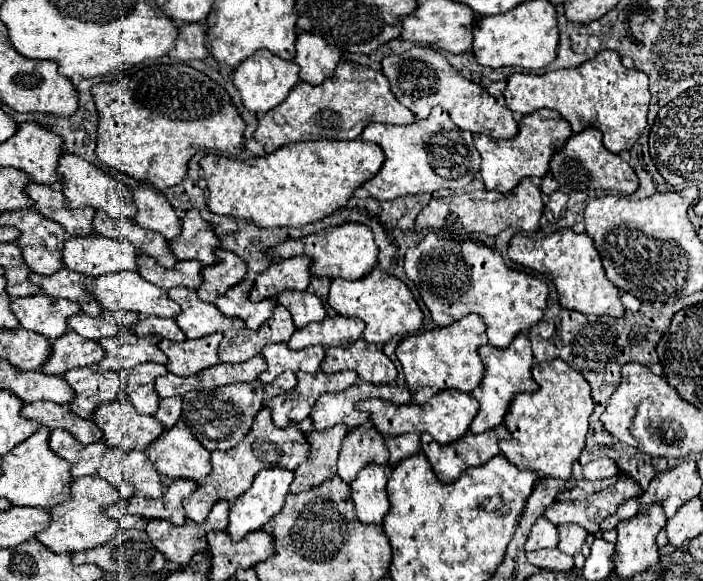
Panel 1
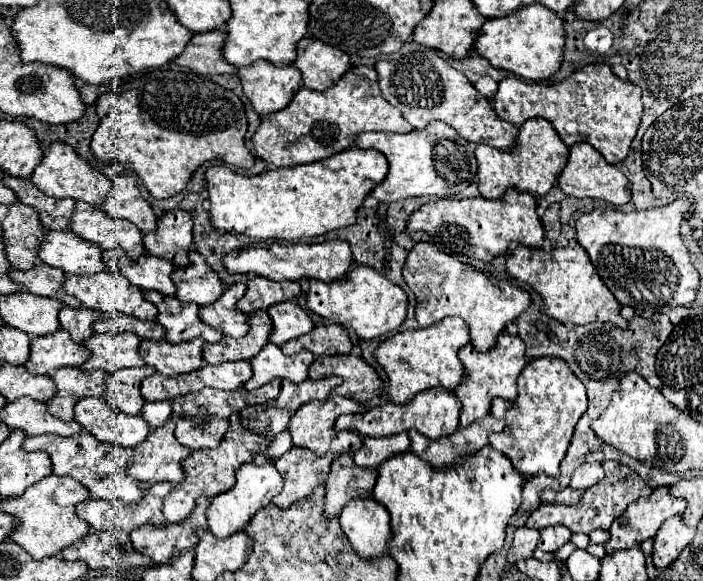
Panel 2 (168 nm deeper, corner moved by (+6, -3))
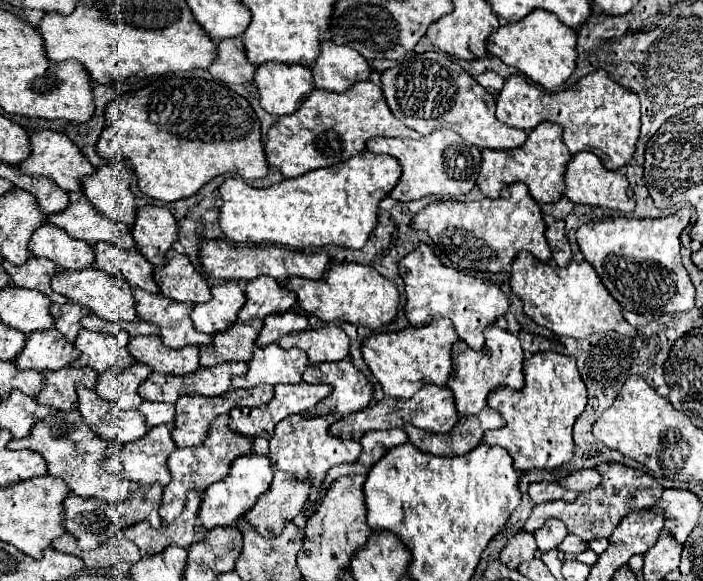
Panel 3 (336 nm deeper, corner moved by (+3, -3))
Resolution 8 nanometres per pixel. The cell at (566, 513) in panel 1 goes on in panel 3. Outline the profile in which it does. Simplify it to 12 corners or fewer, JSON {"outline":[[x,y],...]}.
{"outline":[[601,463],[601,483],[573,503],[535,505],[523,531],[549,517],[591,541],[661,499],[651,475]]}

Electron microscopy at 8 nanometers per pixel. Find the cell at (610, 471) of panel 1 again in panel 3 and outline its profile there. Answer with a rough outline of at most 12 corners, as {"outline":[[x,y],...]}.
{"outline":[[595,469],[573,471],[559,479],[565,489],[583,493],[601,481]]}

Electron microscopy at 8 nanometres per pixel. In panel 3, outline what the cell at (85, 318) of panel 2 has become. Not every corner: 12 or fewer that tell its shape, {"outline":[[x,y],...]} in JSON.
{"outline":[[77,303],[53,305],[55,329],[75,343],[81,317],[91,311]]}

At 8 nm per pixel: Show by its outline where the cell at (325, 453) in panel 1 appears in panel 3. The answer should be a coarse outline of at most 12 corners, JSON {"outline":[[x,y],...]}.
{"outline":[[275,471],[241,515],[259,535],[281,535],[309,497],[309,483]]}

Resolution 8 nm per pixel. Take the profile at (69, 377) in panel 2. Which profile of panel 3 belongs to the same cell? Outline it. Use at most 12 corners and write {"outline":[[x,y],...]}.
{"outline":[[89,367],[47,371],[37,403],[75,409],[75,387],[91,387],[97,373]]}

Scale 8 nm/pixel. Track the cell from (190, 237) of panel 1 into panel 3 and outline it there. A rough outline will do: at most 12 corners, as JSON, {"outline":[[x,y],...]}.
{"outline":[[137,207],[131,235],[151,265],[163,267],[177,241],[167,207]]}

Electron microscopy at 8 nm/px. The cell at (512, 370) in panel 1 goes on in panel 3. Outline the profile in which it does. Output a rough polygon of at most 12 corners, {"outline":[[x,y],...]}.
{"outline":[[489,325],[485,345],[451,349],[461,417],[487,407],[487,395],[523,387],[523,349],[515,335]]}

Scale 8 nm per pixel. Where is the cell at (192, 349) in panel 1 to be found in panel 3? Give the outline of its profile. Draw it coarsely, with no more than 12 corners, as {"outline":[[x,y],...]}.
{"outline":[[157,335],[133,337],[135,361],[157,373],[199,369],[199,347],[169,349]]}

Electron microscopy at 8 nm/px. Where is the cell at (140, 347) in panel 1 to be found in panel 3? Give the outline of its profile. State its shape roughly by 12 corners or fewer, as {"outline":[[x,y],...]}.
{"outline":[[81,329],[75,368],[97,373],[135,363],[113,335]]}

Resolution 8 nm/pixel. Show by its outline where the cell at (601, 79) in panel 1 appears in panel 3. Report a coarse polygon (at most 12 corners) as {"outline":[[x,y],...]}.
{"outline":[[603,69],[547,93],[507,77],[497,119],[563,127],[575,155],[633,159],[639,99]]}

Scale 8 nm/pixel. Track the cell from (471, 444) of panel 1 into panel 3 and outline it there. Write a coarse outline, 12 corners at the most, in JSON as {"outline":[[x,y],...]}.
{"outline":[[485,407],[459,419],[449,433],[405,425],[405,433],[425,453],[453,457],[469,453],[503,417]]}

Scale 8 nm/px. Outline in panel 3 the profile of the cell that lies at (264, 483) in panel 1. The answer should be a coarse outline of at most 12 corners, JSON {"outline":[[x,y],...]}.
{"outline":[[265,455],[231,463],[229,475],[205,489],[205,529],[233,525],[269,489]]}

